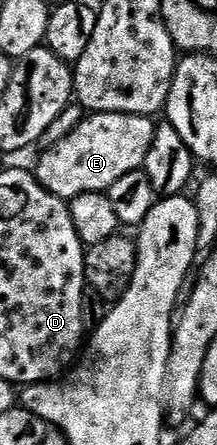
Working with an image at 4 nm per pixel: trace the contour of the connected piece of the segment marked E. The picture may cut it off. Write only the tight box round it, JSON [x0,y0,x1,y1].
[37,113,155,200]

